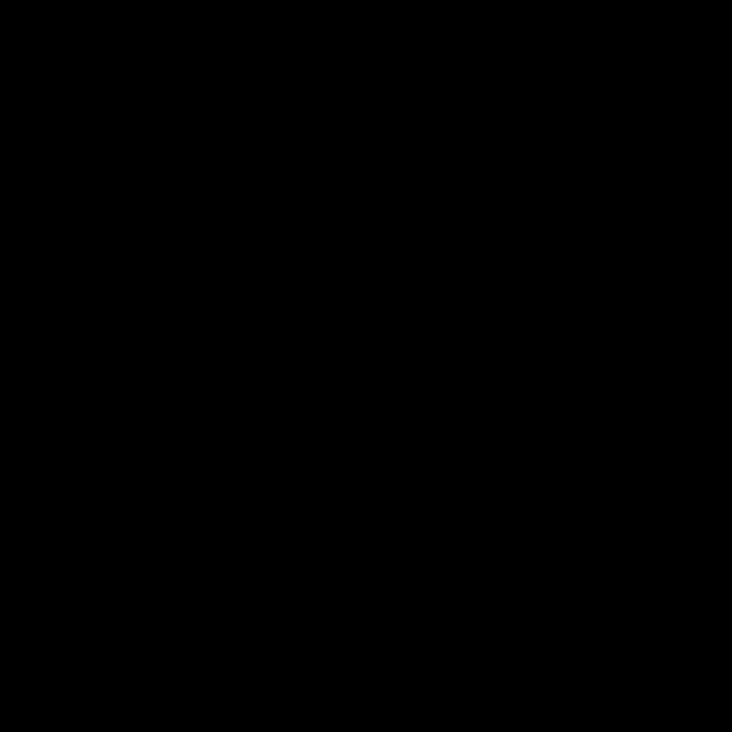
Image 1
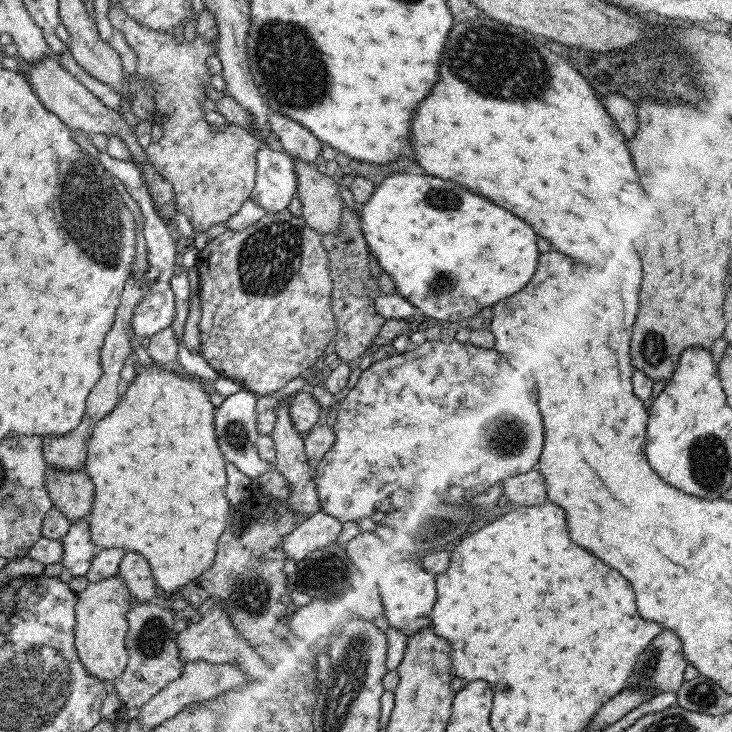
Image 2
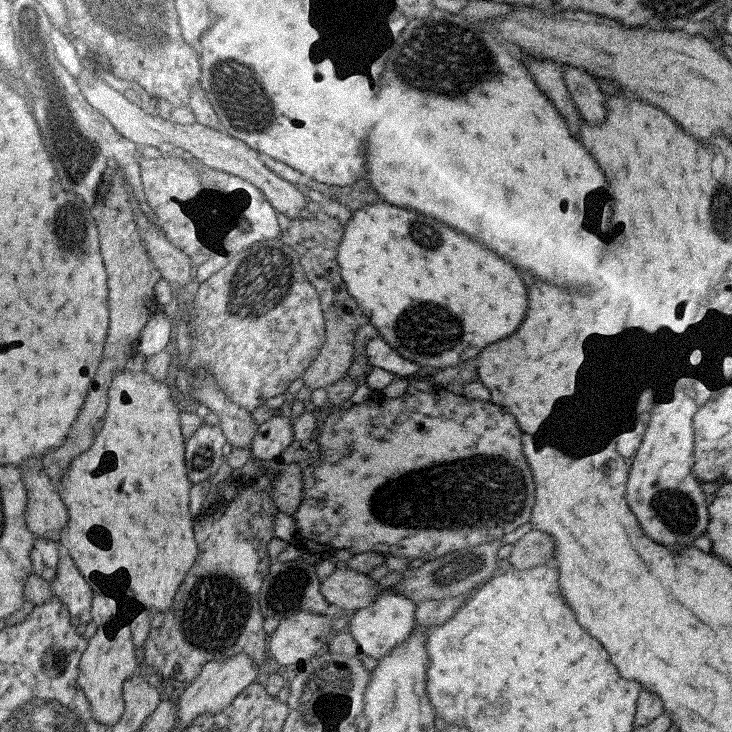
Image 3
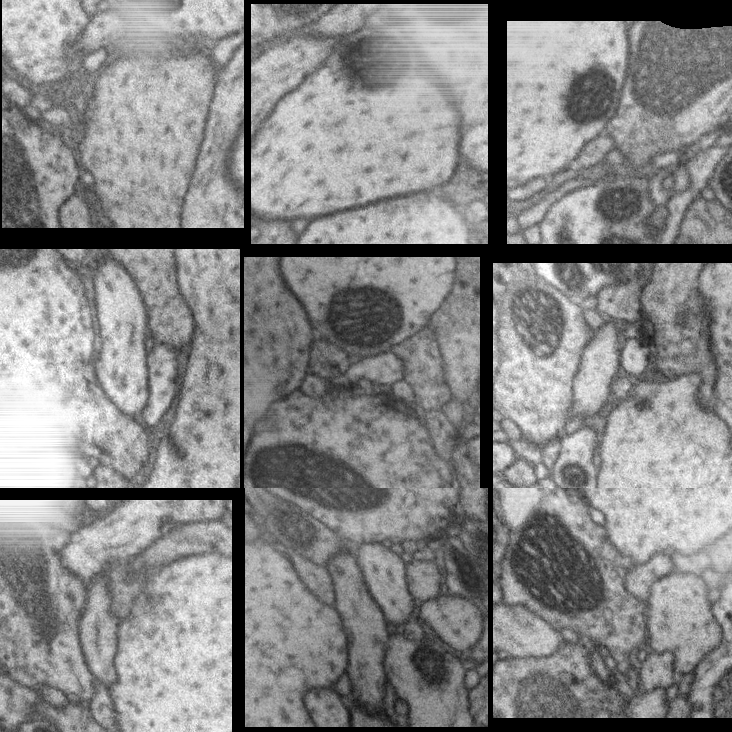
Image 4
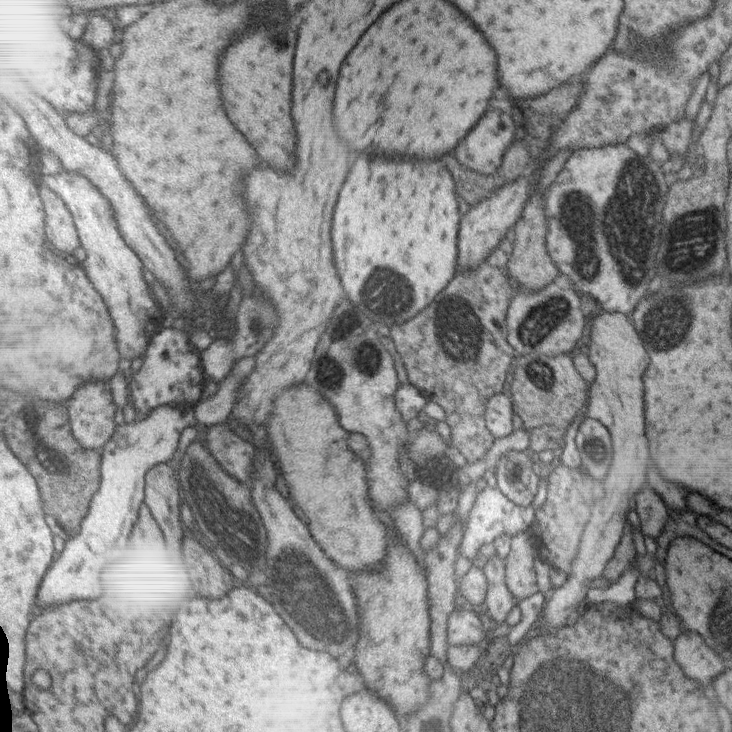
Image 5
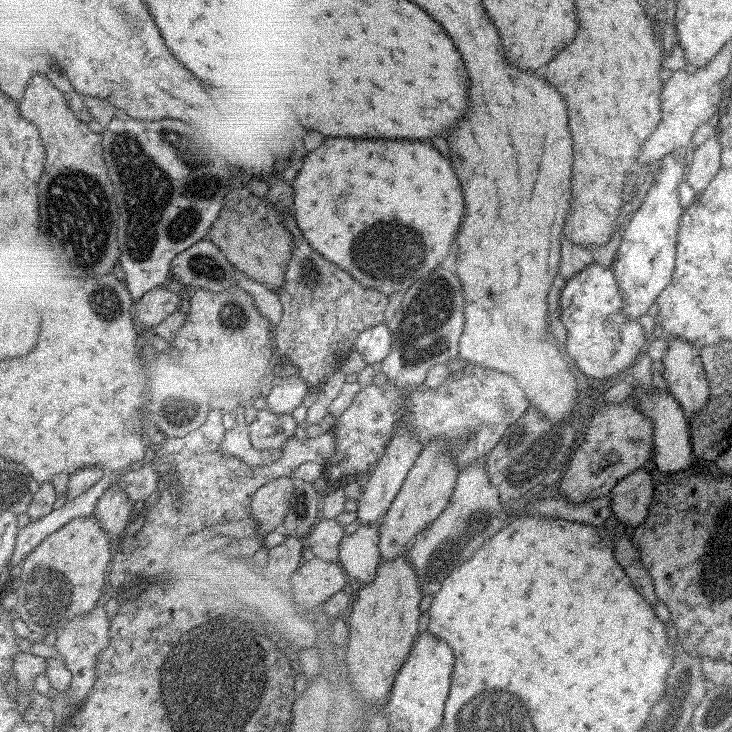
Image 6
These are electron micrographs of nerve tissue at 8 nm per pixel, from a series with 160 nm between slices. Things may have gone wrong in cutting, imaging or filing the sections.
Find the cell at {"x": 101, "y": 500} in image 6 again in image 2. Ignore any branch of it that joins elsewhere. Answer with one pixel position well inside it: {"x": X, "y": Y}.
{"x": 135, "y": 570}

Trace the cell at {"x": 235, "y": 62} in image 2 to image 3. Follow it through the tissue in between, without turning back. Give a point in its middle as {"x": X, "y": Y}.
{"x": 193, "y": 16}

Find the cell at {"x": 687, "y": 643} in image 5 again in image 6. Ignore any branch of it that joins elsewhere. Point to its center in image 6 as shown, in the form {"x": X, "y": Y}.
{"x": 79, "y": 642}

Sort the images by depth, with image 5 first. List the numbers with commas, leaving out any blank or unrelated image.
5, 6, 4, 3, 2

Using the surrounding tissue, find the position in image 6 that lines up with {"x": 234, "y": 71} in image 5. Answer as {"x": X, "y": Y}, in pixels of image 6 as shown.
{"x": 539, "y": 6}

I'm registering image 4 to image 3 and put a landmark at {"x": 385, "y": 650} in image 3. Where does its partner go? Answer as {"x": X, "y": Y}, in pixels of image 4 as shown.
{"x": 388, "y": 639}

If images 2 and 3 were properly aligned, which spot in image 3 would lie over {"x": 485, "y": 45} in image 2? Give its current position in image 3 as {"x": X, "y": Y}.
{"x": 455, "y": 58}

